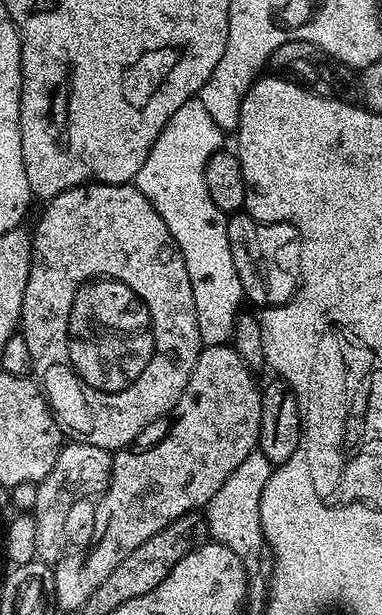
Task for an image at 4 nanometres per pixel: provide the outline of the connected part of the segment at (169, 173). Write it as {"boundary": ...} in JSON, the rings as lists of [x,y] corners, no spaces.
{"boundary":[[[200,98],[187,100],[175,109],[171,121],[163,125],[163,133],[151,145],[143,169],[139,169],[135,185],[155,205],[163,225],[171,229],[179,253],[187,265],[187,277],[191,277],[191,293],[195,293],[195,317],[199,325],[199,337],[206,347],[228,344],[233,338],[236,319],[242,310],[245,293],[236,273],[230,242],[227,241],[226,212],[220,211],[207,193],[205,170],[207,161],[222,150],[223,132],[213,118],[203,109]]]}

